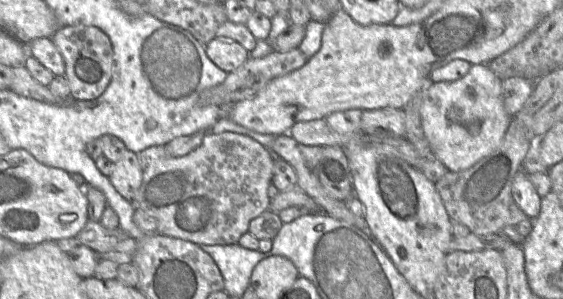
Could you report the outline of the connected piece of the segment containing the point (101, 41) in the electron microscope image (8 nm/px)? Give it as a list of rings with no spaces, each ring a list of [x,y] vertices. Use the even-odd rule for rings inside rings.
[[[70,25],[60,26],[51,39],[63,57],[70,98],[73,101],[94,100],[104,93],[112,78],[114,62],[109,36],[95,26]]]

